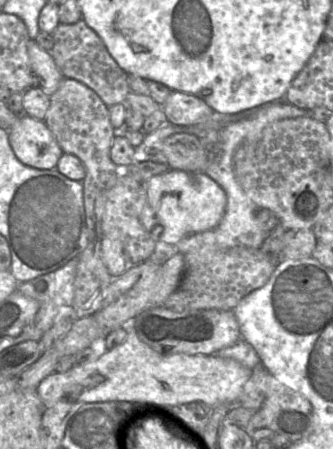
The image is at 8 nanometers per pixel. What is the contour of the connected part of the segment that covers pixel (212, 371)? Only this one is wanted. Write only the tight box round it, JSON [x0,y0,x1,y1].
[37,319,253,408]

